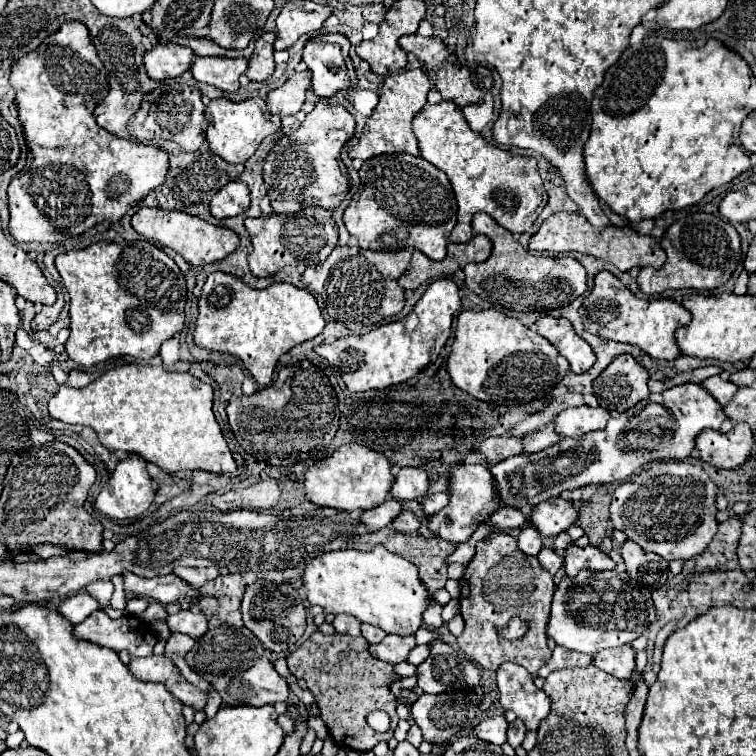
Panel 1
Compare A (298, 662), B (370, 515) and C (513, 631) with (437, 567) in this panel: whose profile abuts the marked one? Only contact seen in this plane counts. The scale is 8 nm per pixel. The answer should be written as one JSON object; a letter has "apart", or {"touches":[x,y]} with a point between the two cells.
{"A":"apart","B":{"touches":[378,529]},"C":"apart"}

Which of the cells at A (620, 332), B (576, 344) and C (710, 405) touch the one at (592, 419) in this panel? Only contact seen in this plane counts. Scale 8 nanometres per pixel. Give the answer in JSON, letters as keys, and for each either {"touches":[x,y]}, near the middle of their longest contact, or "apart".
{"A":"apart","B":"apart","C":{"touches":[589,432]}}

